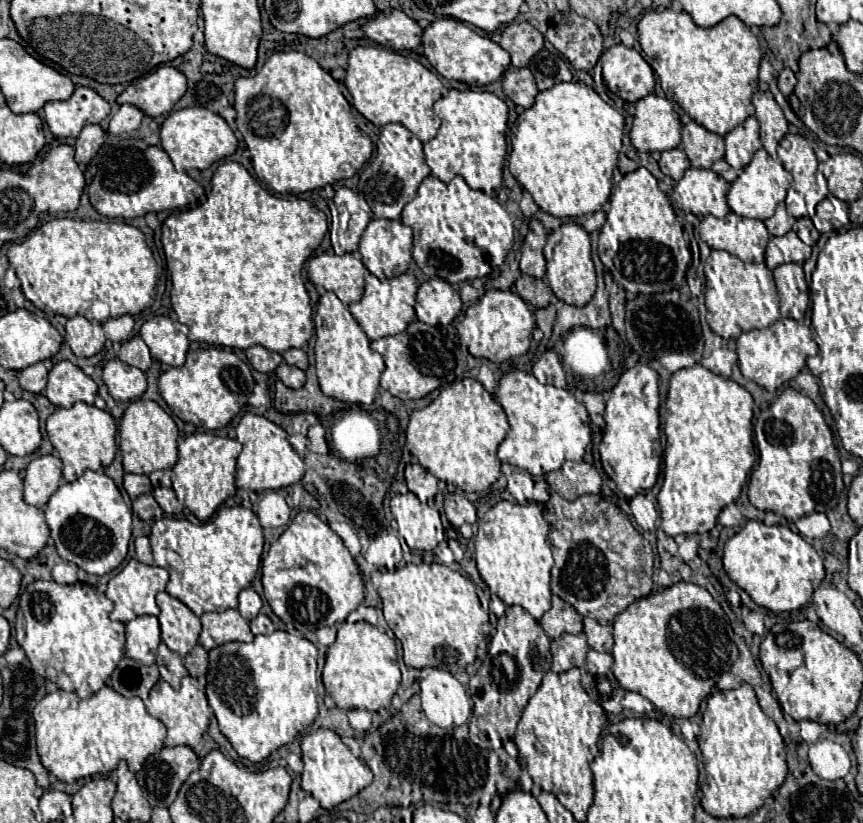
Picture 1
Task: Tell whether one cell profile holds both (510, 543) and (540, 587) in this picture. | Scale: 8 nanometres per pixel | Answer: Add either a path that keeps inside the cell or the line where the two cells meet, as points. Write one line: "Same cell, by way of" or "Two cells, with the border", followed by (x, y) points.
Same cell, by way of (534, 573), (539, 587)

